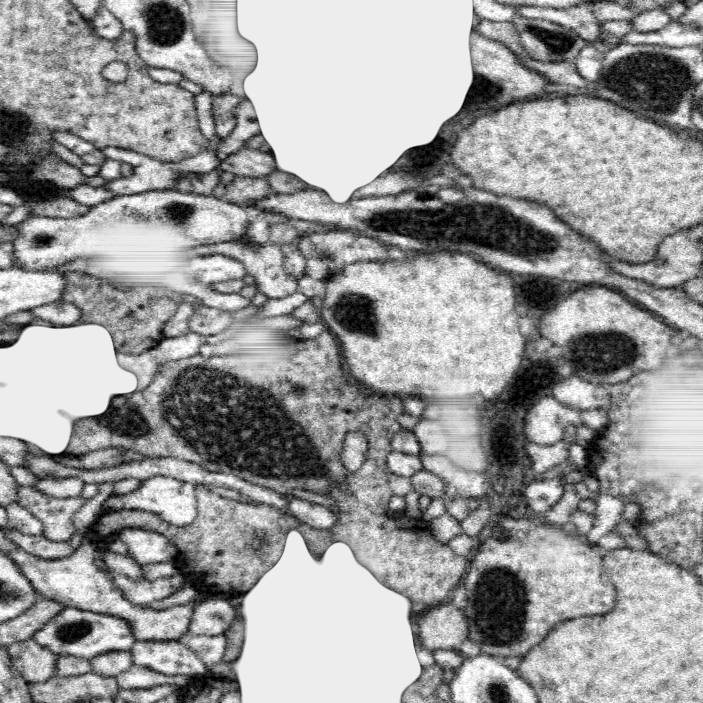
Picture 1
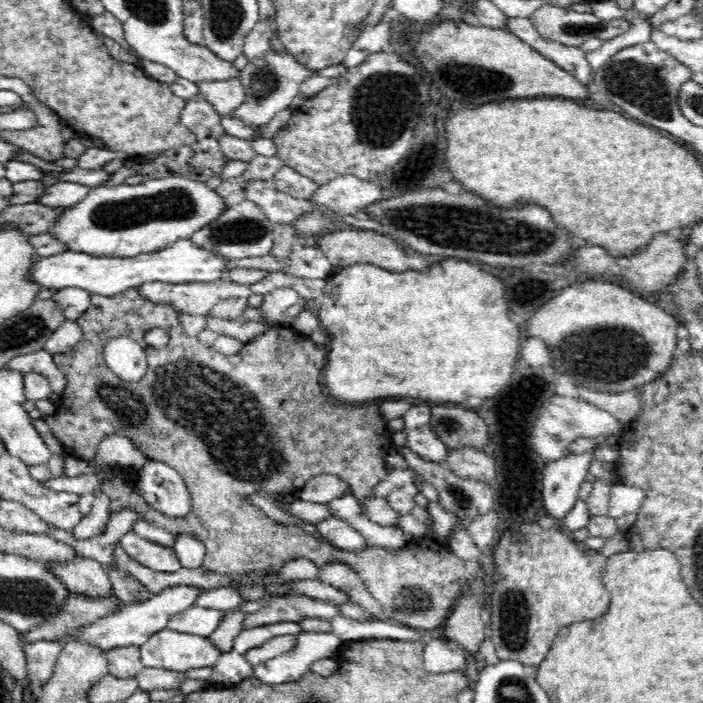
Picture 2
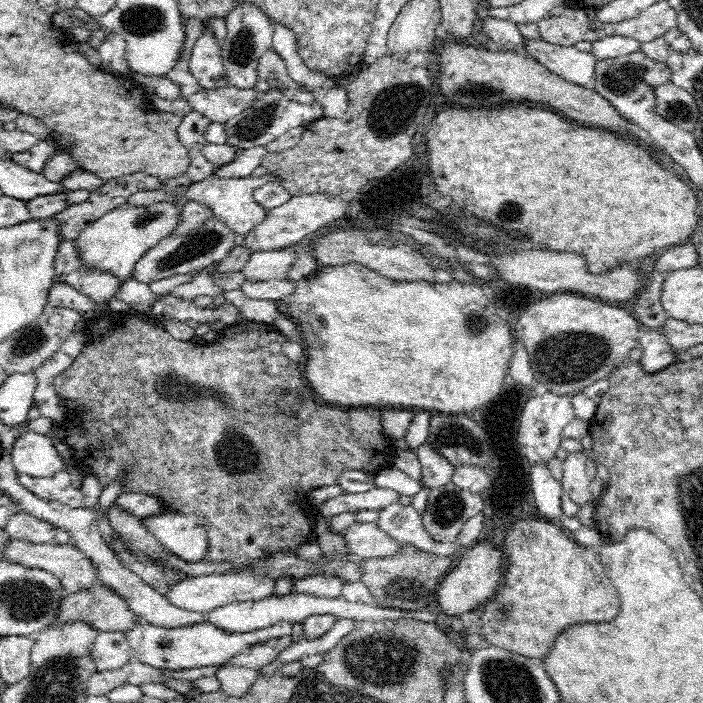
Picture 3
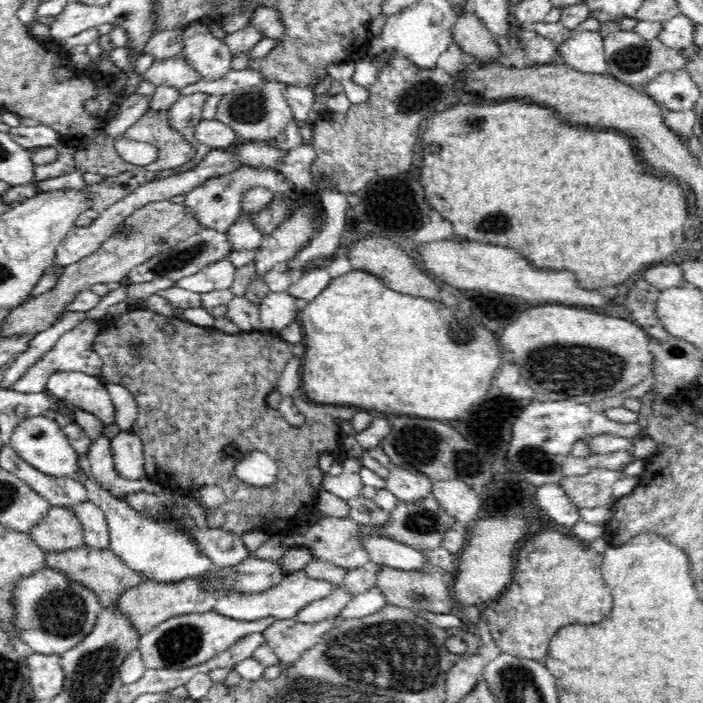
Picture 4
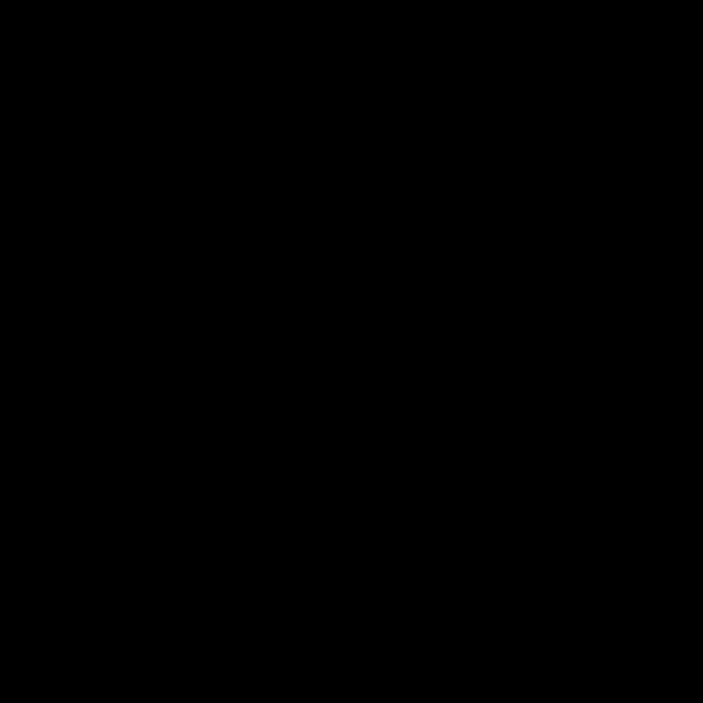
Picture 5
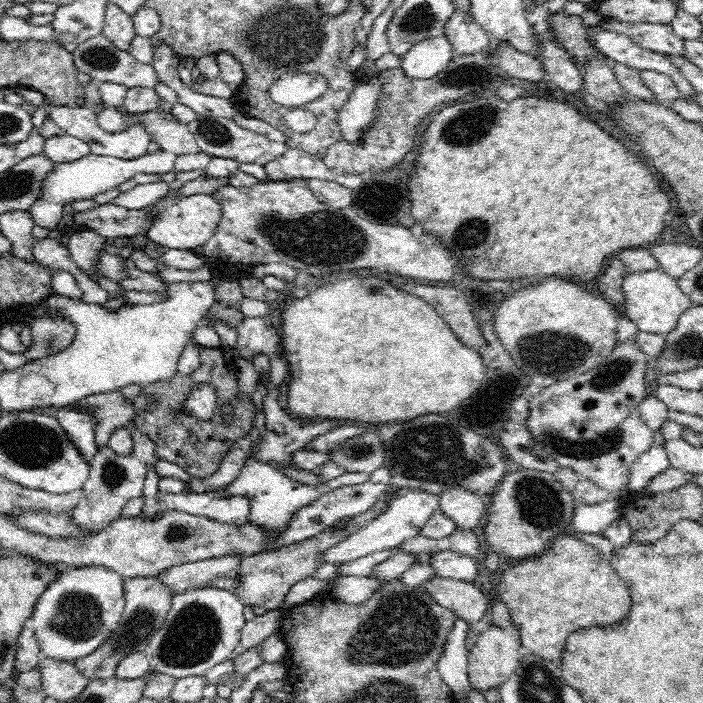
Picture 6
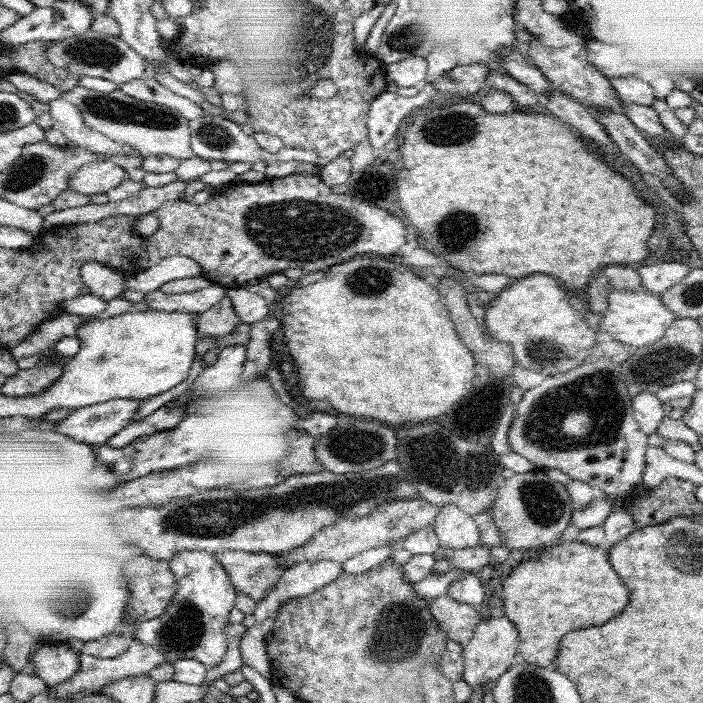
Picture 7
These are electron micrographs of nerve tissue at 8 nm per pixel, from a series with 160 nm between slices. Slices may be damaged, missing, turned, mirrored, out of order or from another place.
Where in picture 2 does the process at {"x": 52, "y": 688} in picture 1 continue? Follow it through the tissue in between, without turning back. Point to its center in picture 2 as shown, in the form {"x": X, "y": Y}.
{"x": 110, "y": 690}

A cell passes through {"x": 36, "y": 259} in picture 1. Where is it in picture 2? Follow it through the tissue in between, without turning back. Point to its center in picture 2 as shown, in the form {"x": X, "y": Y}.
{"x": 127, "y": 220}

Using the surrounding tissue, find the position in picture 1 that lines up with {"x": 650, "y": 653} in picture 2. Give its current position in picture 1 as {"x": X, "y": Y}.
{"x": 661, "y": 653}

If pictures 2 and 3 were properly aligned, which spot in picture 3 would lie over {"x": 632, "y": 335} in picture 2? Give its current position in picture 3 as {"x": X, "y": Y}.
{"x": 604, "y": 337}

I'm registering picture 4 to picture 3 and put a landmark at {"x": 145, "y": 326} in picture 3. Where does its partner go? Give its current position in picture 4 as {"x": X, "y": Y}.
{"x": 151, "y": 317}

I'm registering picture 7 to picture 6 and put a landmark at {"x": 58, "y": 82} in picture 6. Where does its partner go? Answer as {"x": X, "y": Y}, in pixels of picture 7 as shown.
{"x": 51, "y": 78}

